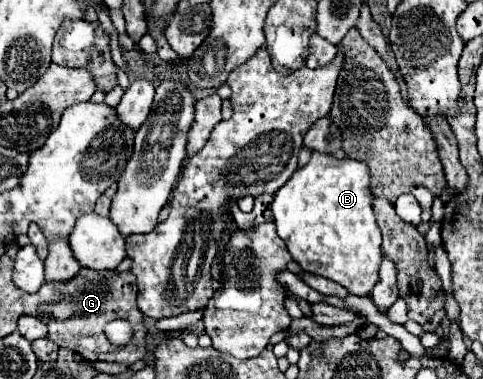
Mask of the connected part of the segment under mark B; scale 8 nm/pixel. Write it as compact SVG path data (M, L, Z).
M314 152L310 162L296 170L290 178L290 182L286 182L286 186L282 186L282 190L278 190L278 194L274 196L274 202L272 202L272 214L274 214L274 224L276 224L276 232L278 236L286 242L288 246L288 252L292 254L292 260L300 264L300 268L304 272L314 272L316 276L324 276L324 278L330 278L338 284L342 284L350 294L354 296L368 296L374 288L374 284L378 282L378 270L380 270L380 262L382 262L382 250L380 250L380 230L378 230L378 224L376 224L376 218L374 218L374 212L372 212L372 190L370 190L370 174L368 174L368 166L364 162L358 162L358 160L336 160L332 156L326 156L326 154L320 154L320 152Z

